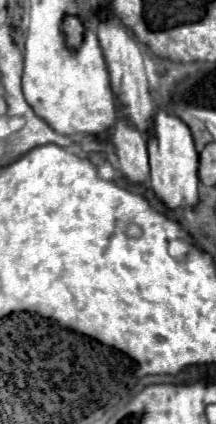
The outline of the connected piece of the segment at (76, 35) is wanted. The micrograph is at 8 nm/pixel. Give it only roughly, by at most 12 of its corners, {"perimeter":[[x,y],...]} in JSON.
{"perimeter":[[66,16],[62,30],[68,48],[82,44],[84,24]]}

